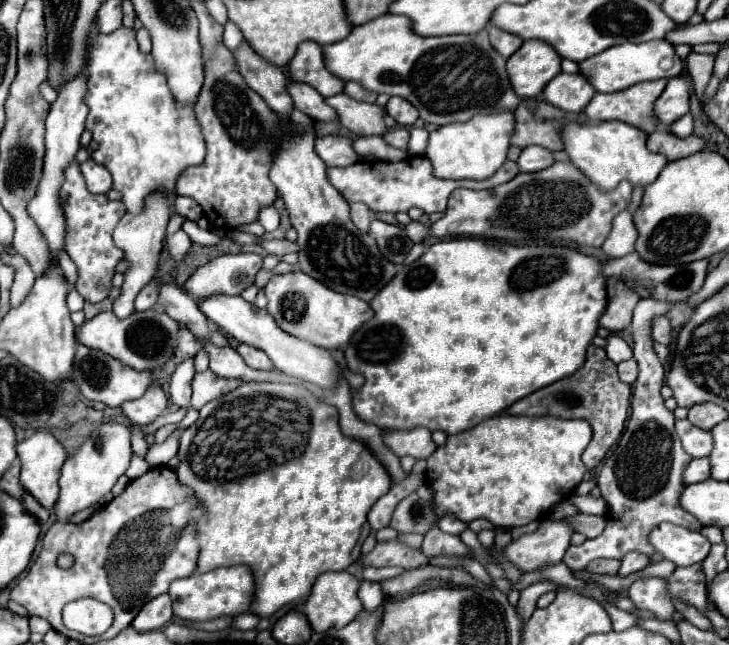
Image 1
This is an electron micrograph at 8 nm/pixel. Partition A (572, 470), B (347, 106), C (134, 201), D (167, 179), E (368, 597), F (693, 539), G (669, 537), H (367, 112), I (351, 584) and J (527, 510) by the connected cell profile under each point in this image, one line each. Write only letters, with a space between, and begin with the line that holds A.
A J
B H
C D
E
F G
I

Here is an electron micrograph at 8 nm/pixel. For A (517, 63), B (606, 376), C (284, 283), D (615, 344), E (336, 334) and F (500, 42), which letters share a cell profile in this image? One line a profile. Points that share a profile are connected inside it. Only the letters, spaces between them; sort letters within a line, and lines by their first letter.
A
B
C E
D
F

